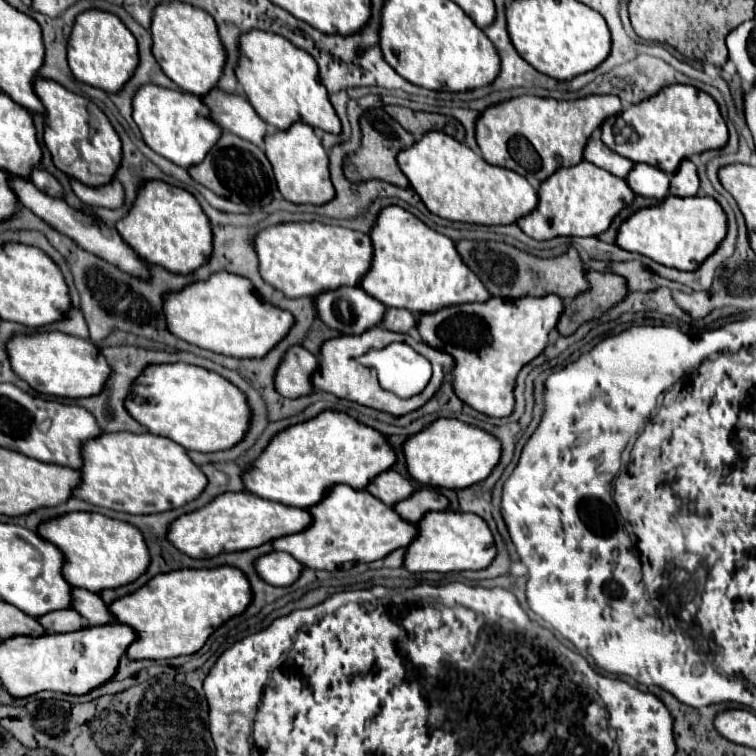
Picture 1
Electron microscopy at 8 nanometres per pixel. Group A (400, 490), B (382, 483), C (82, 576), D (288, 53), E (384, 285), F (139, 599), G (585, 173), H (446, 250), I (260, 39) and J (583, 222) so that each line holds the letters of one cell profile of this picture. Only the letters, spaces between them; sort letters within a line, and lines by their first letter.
A B
C
D I
E H
F
G J

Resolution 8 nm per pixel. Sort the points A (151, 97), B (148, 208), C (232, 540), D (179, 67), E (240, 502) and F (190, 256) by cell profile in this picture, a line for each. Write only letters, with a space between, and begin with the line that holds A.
A
B F
C E
D

